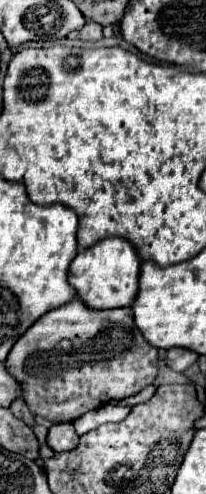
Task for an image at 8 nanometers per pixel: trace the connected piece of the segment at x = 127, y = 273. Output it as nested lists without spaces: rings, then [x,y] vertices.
[[[104,238],[92,248],[80,250],[68,270],[68,282],[76,290],[78,298],[94,310],[130,306],[138,294],[138,276],[140,276],[140,258],[134,246],[122,238]]]

